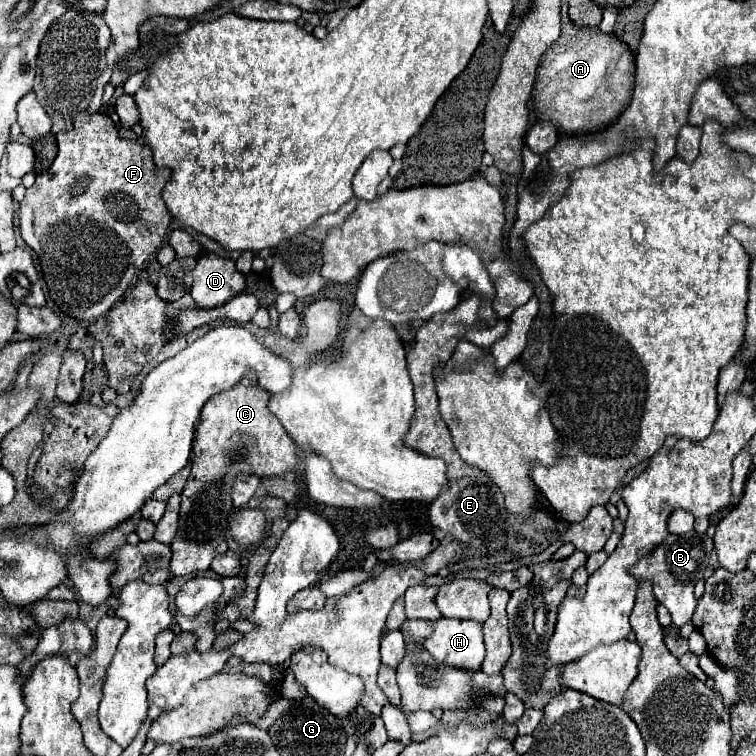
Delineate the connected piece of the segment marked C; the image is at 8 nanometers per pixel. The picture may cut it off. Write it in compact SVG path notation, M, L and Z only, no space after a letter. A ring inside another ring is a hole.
M252 372L228 392L220 392L204 404L190 462L192 472L182 490L178 532L170 544L170 570L174 576L206 572L212 560L228 550L226 526L232 512L232 484L238 474L272 478L298 466L296 444L286 436L280 420L268 410L268 392L256 384Z

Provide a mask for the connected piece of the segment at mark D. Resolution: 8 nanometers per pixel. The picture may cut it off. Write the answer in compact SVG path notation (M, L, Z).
M206 254L198 258L194 268L194 284L190 294L198 308L216 308L226 304L244 290L244 276L230 258Z

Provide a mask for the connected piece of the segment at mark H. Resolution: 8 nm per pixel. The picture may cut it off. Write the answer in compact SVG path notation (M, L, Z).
M440 618L434 622L434 634L424 640L424 648L436 662L444 662L464 672L476 672L484 660L482 624Z

